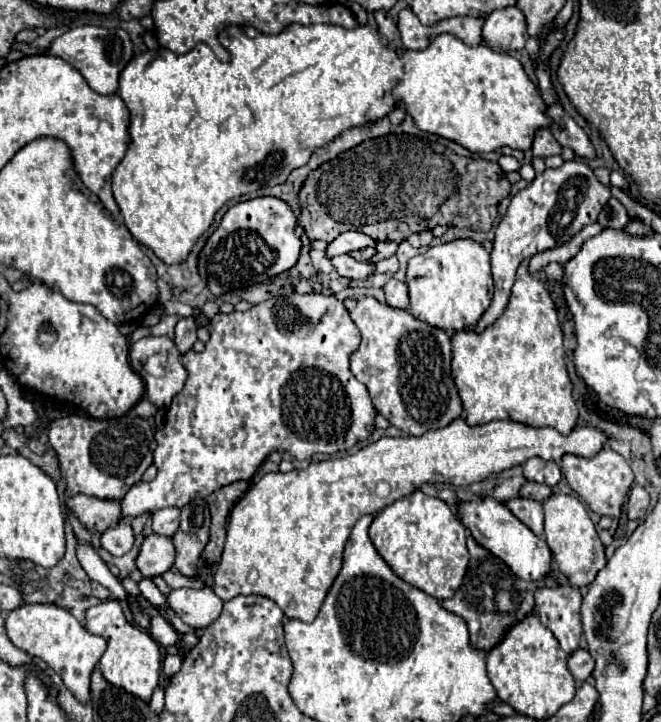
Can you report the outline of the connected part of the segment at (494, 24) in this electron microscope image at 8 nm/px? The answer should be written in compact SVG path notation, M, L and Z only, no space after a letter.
M516 6L494 10L484 20L482 38L488 46L502 46L502 52L522 50L528 40L524 14Z

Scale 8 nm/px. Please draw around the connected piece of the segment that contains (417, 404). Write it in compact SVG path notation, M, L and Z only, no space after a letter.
M370 296L358 300L356 308L350 312L350 318L362 332L362 344L356 354L352 354L350 370L368 388L378 414L382 414L392 426L400 428L404 434L410 436L422 436L424 432L448 426L452 420L462 416L462 402L458 398L456 384L450 376L452 344L444 330L414 318L406 310L396 310L388 304L380 304Z

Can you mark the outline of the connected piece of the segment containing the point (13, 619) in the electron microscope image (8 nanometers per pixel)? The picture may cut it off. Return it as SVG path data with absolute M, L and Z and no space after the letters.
M24 604L12 610L6 618L6 632L16 648L54 668L78 702L90 704L90 676L108 646L104 638L90 634L66 608L56 604Z

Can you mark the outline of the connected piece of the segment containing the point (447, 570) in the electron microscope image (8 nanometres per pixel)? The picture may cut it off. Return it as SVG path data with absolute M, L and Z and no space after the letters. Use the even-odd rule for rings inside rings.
M416 490L410 496L386 506L370 526L370 538L386 564L408 584L426 594L446 600L460 588L468 568L466 528L460 518L440 498ZM434 564L434 568L430 568Z

